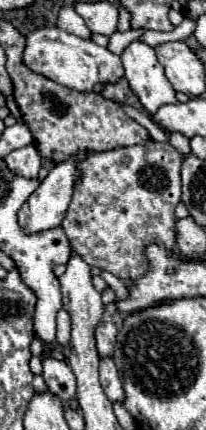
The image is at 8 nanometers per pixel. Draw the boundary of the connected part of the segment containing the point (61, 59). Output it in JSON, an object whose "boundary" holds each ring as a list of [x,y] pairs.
{"boundary":[[[42,28],[30,32],[26,36],[24,62],[34,72],[78,92],[92,92],[96,84],[116,84],[122,78],[122,64],[116,54],[112,54],[108,48],[94,44],[92,40],[78,38],[58,28]]]}

